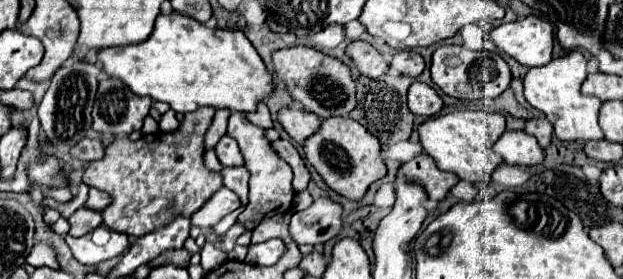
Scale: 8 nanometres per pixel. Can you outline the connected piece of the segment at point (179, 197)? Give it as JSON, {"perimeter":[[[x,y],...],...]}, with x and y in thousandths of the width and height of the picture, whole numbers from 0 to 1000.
{"perimeter":[[[321,384],[295,412],[289,455],[276,477],[254,470],[228,484],[222,505],[193,484],[170,527],[167,570],[148,577],[138,599],[135,656],[180,706],[180,728],[164,756],[170,814],[202,828],[209,849],[228,849],[270,806],[286,771],[308,778],[356,670],[356,627],[331,606],[321,563],[324,491],[343,398],[343,384]]]}

